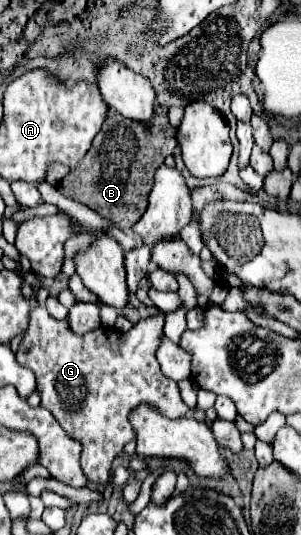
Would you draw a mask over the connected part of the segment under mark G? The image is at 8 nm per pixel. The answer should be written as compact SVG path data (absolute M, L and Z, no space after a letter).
M34 309L30 313L30 325L16 353L22 365L28 365L36 375L36 391L42 397L42 407L48 409L60 427L82 445L82 471L84 475L96 483L106 485L112 475L112 461L124 449L128 441L134 441L134 429L130 429L128 413L140 403L150 403L162 411L166 417L186 417L188 407L180 397L176 381L170 381L156 361L156 347L164 327L164 313L138 321L128 333L114 331L108 327L100 327L86 335L74 335L68 329L66 321L54 319L46 309Z

